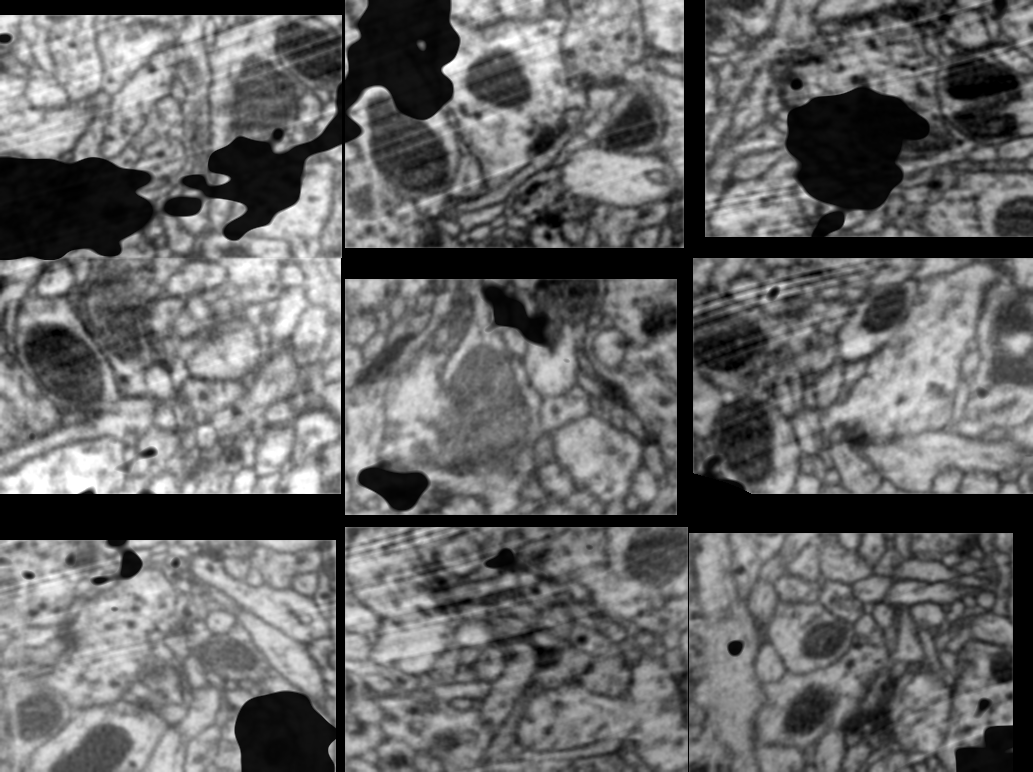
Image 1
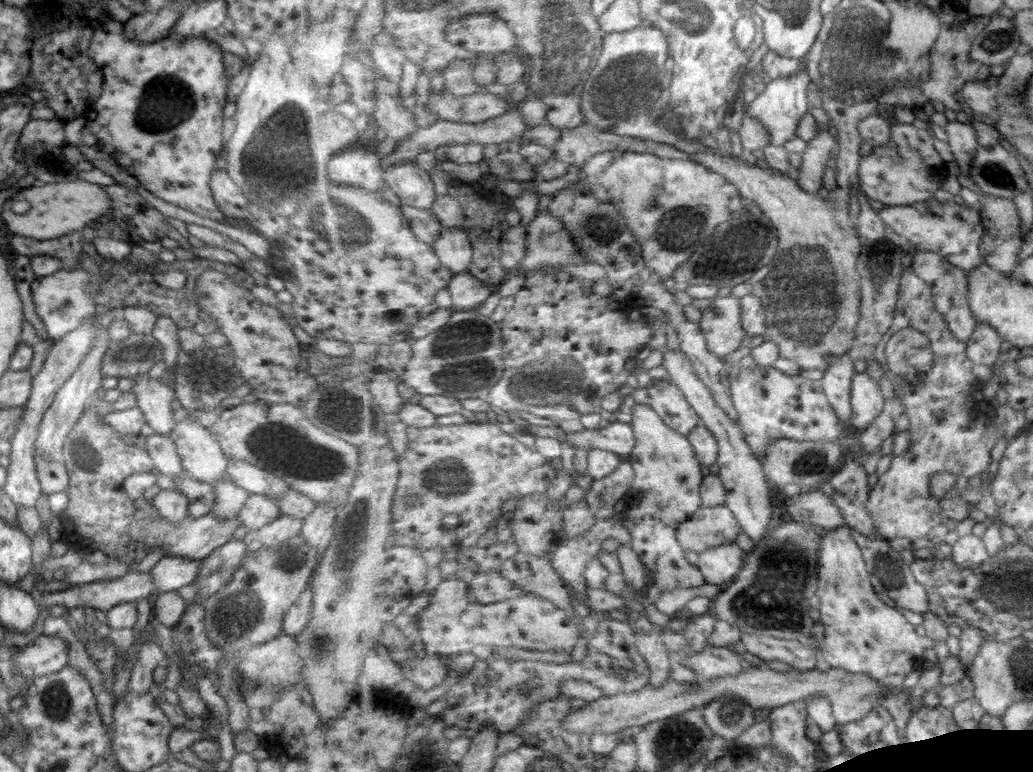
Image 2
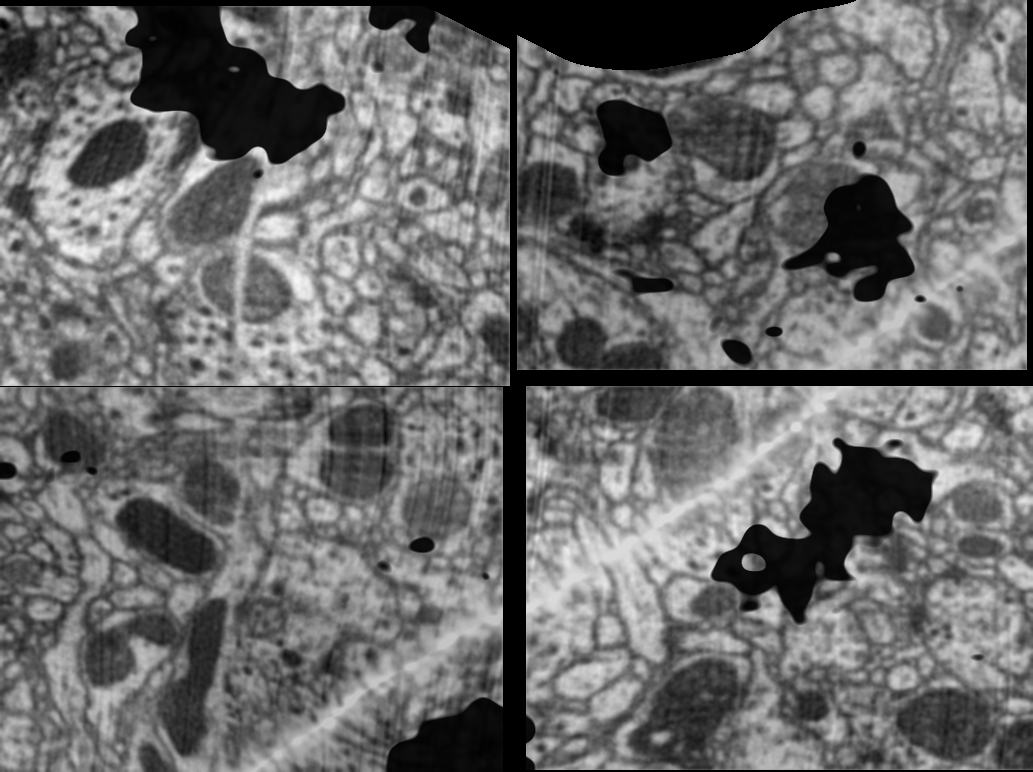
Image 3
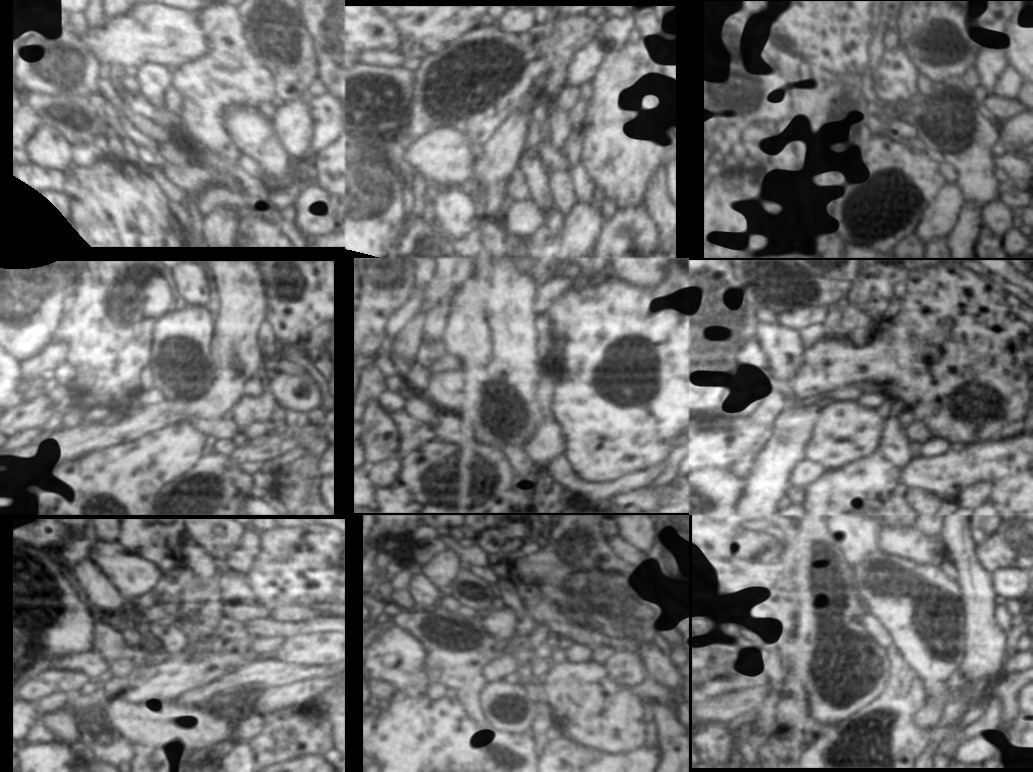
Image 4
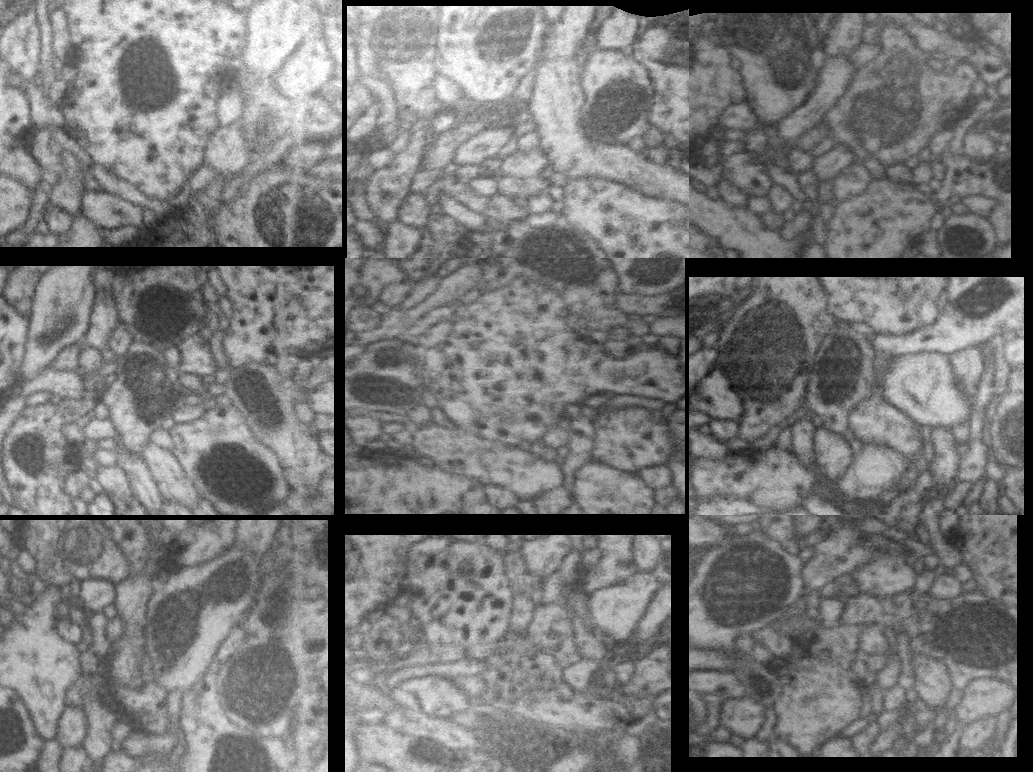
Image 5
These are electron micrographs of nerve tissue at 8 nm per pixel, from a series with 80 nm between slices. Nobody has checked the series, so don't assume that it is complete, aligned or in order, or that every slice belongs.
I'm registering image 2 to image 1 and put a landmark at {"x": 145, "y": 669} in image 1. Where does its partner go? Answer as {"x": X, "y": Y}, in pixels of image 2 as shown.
{"x": 224, "y": 374}

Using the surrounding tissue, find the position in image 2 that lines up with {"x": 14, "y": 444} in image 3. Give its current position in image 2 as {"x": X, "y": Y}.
{"x": 146, "y": 377}

